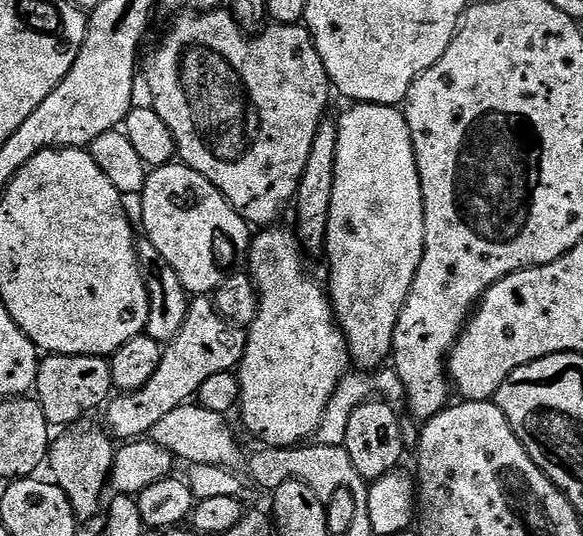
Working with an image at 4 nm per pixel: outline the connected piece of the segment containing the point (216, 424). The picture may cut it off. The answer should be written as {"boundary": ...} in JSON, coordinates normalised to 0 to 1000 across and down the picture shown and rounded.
{"boundary":[[[338,750],[317,752],[314,759],[295,763],[288,778],[281,778],[257,802],[256,817],[268,828],[283,836],[300,858],[319,862],[319,868],[353,868],[408,875],[417,869],[415,834],[395,799],[396,784],[377,771],[364,771],[364,763],[341,759]]]}

